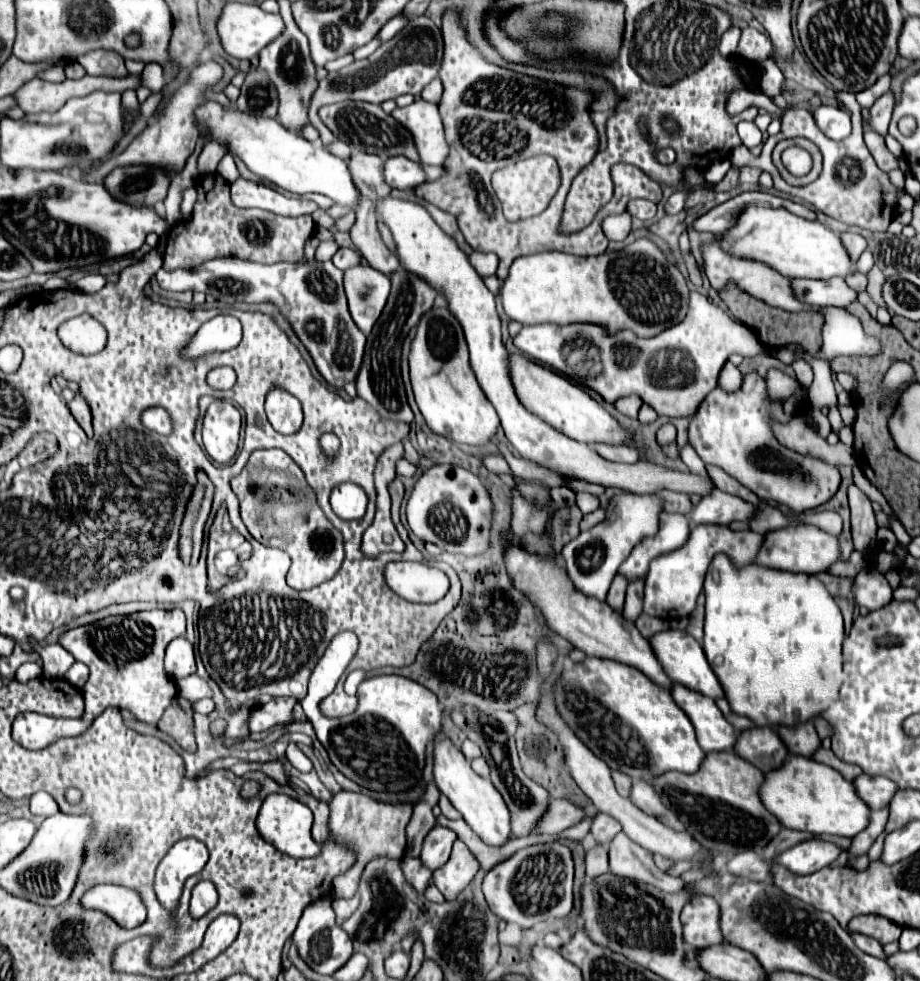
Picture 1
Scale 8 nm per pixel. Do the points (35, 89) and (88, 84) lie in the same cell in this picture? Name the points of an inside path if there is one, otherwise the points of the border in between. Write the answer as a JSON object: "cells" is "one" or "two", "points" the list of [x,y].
{"cells":"one","points":[[48,97]]}

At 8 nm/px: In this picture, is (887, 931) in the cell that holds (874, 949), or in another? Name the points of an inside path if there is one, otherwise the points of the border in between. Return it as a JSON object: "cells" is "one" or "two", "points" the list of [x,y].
{"cells":"two","points":[[850,931],[870,936],[870,938],[875,938],[876,940],[878,940],[878,942],[880,942],[881,945],[883,945]]}

